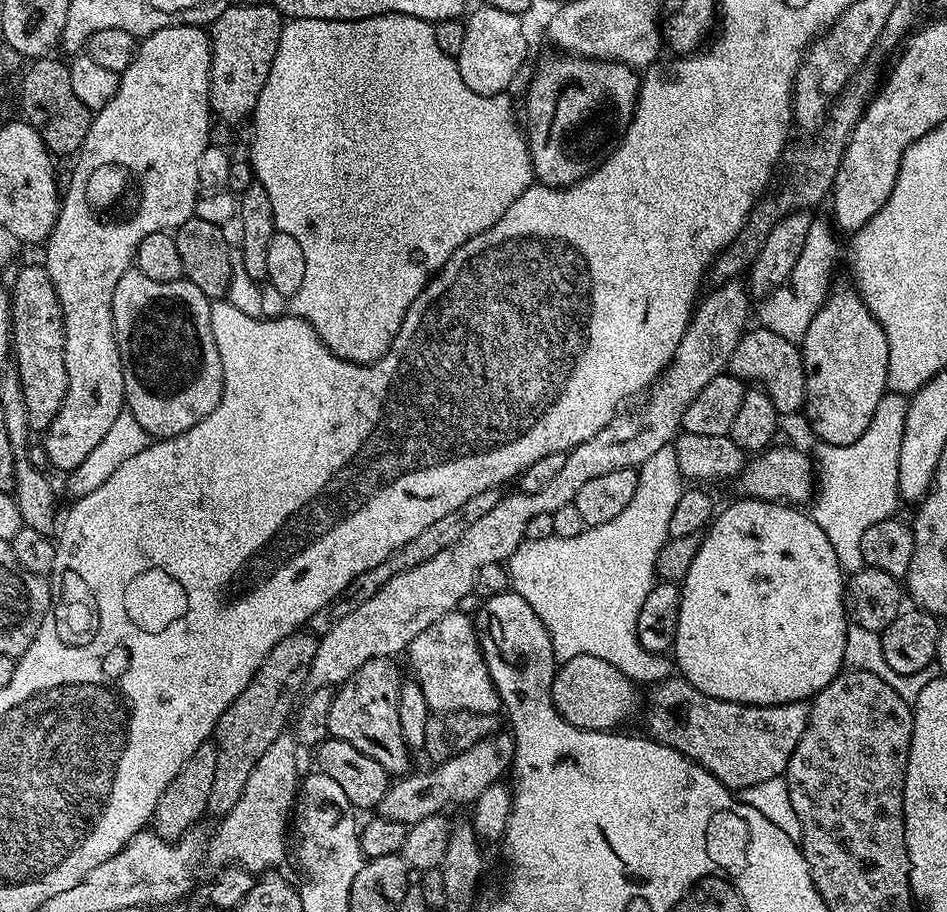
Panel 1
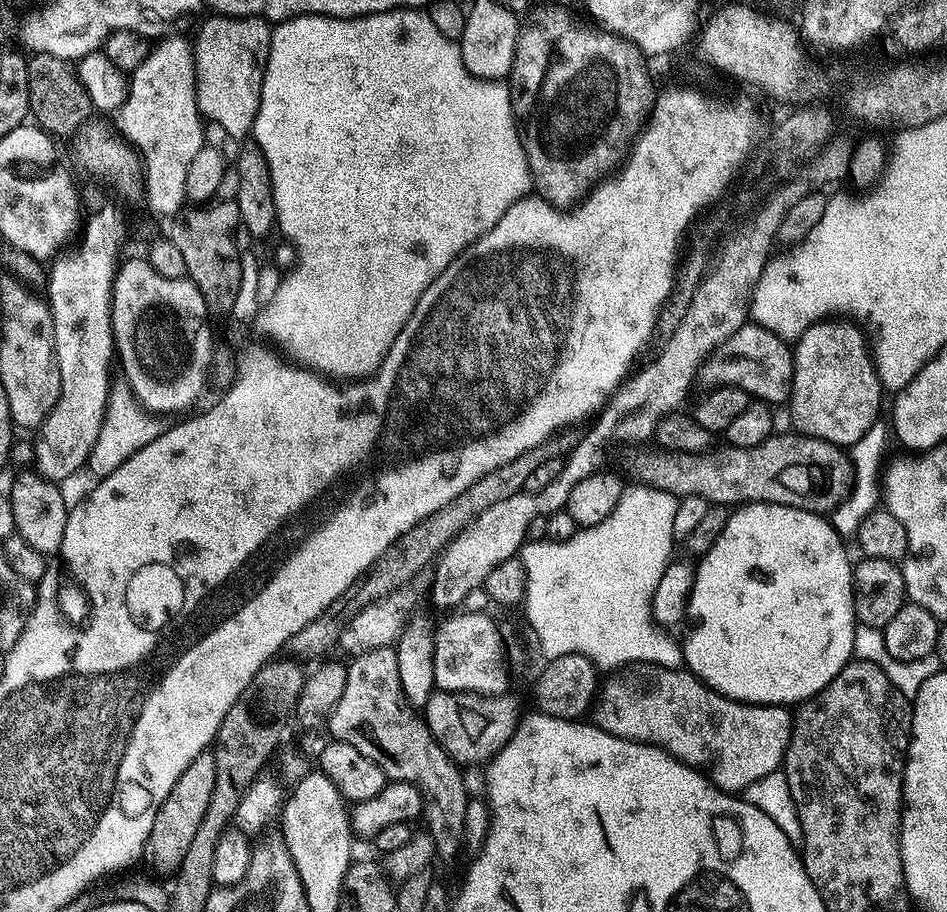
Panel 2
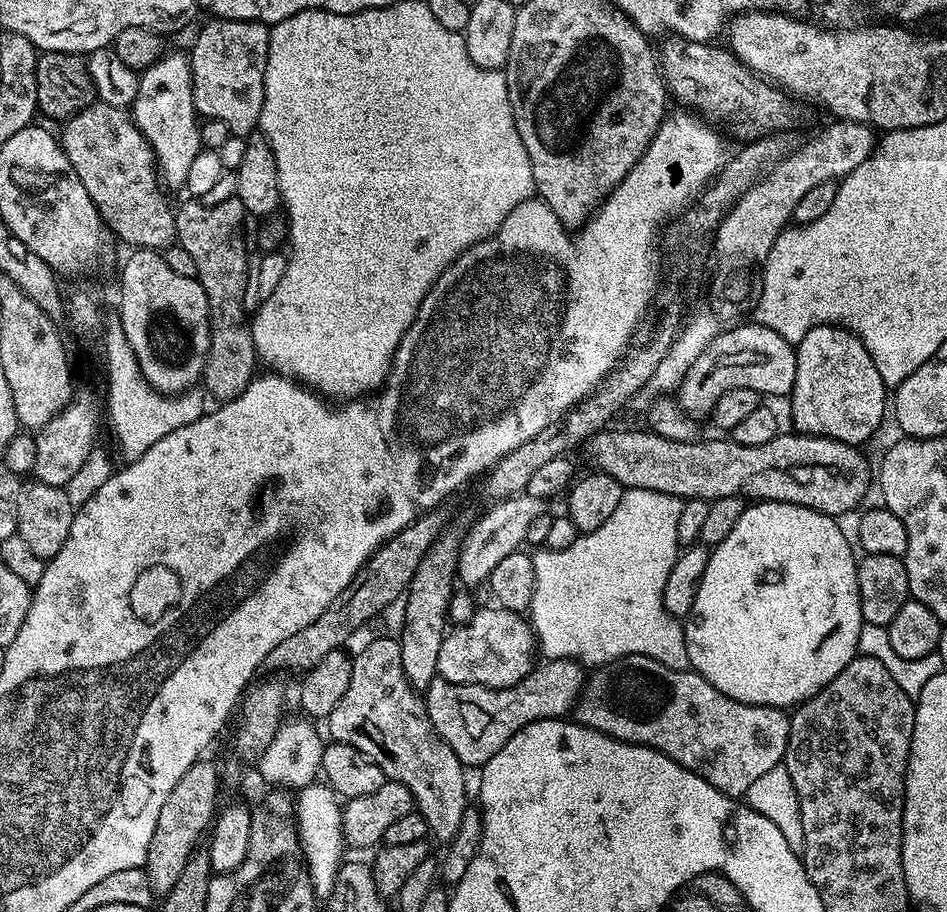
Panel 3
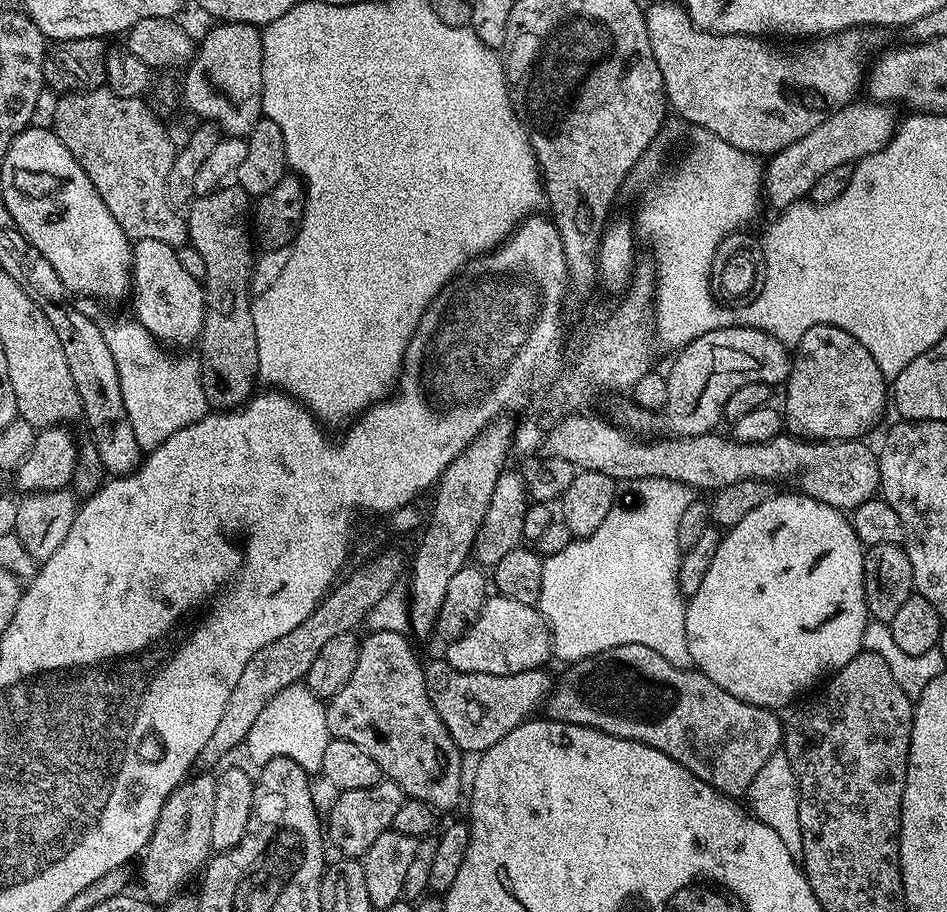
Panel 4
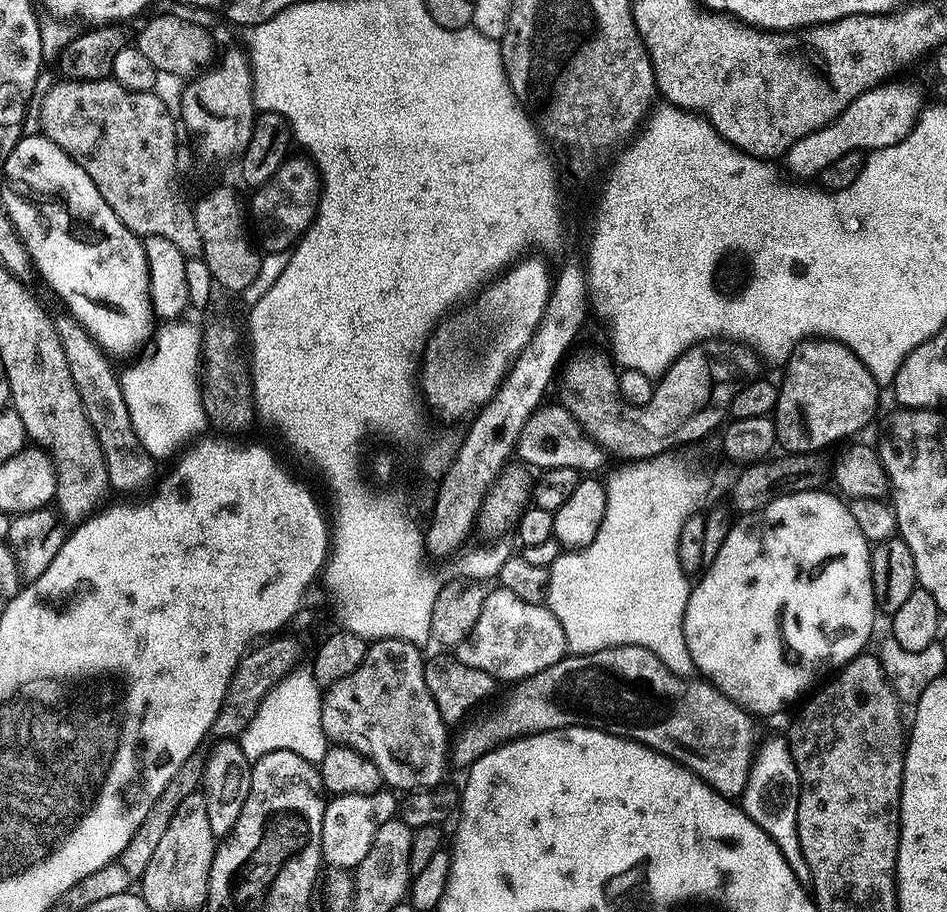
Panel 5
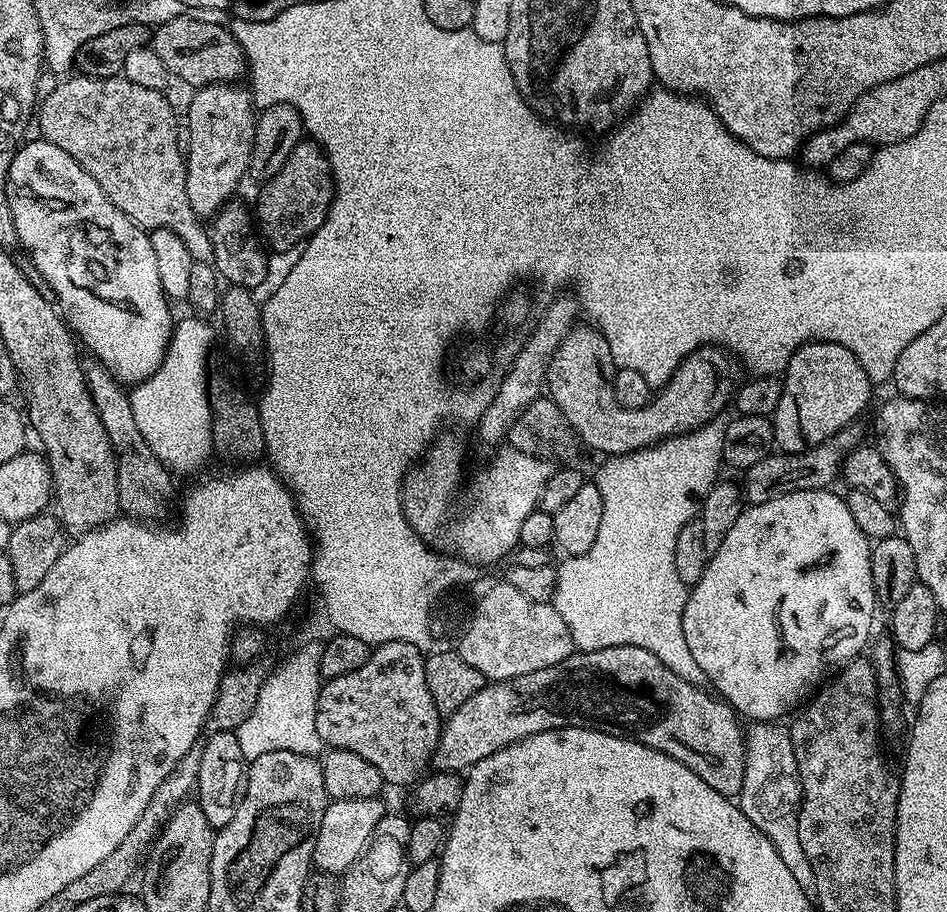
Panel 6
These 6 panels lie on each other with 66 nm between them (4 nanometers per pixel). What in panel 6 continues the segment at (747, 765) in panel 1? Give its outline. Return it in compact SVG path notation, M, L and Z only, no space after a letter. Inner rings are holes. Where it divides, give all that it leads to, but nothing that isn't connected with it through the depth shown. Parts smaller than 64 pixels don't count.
M610 646L593 652L576 650L554 666L546 666L518 678L485 683L484 687L466 698L466 702L462 702L462 706L443 721L434 764L445 772L459 773L530 734L559 728L598 728L623 734L662 754L670 754L670 758L694 770L706 786L714 786L718 794L736 798L740 794L740 779L744 776L742 720L735 708L725 704L711 691L704 690L701 685L678 678L674 670L658 662L650 650L642 650L642 646Z

